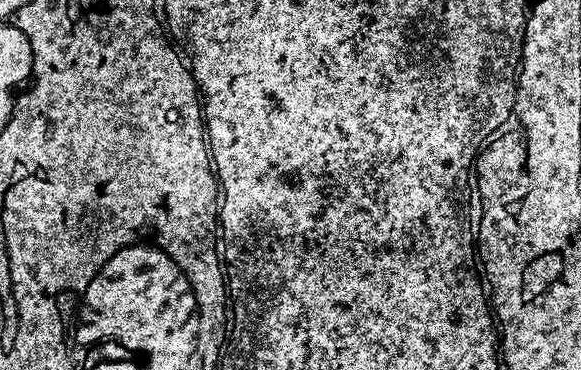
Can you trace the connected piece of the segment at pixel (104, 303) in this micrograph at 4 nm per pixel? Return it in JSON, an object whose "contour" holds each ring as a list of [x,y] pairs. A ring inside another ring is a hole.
{"contour":[[[134,242],[115,252],[103,268],[90,279],[90,285],[81,293],[80,307],[76,316],[86,316],[83,308],[182,308],[182,279],[186,276],[180,270],[175,257],[168,251],[149,248],[143,242]]]}

